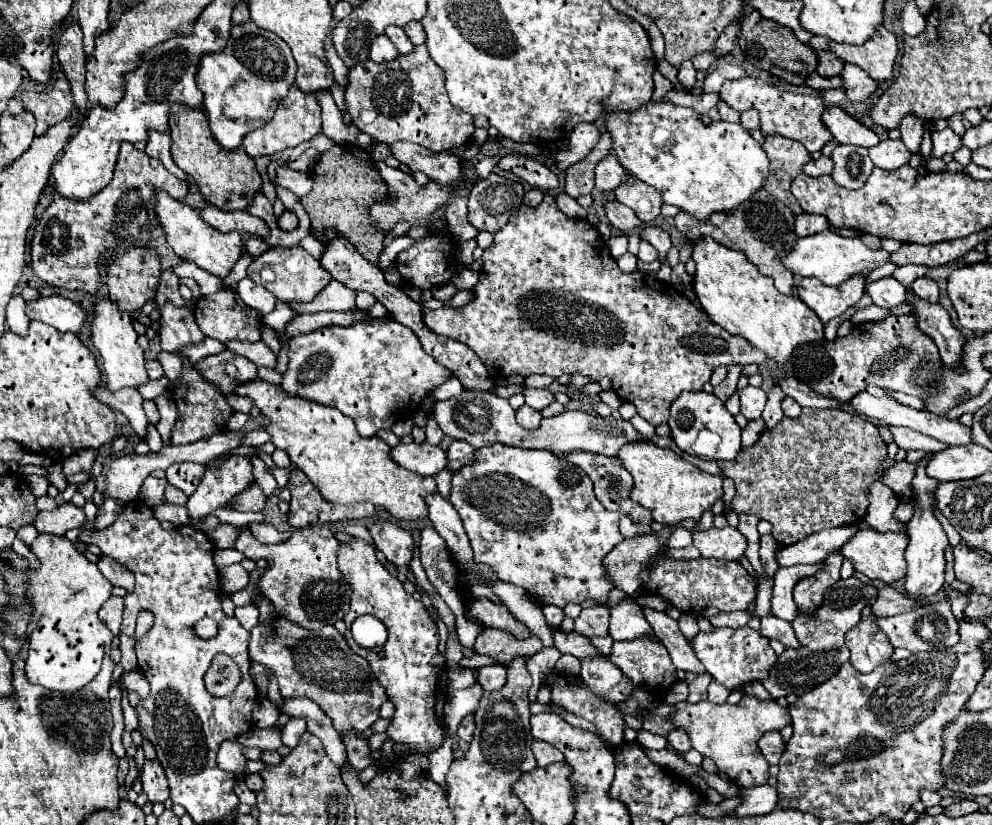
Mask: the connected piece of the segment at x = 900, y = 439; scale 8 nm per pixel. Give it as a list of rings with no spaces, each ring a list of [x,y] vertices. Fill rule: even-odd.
[[[887,426],[895,438],[895,444],[903,450],[917,450],[917,448],[935,448],[943,450],[947,444],[941,440],[933,440],[929,436],[923,436],[919,432],[913,432],[909,428],[897,428],[897,426]]]

